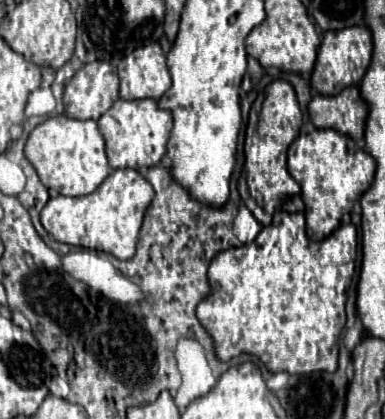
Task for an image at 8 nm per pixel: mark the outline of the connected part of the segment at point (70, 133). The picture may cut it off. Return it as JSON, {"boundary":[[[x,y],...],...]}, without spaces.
{"boundary":[[[66,115],[50,117],[30,133],[24,153],[38,171],[44,187],[54,189],[60,195],[70,195],[70,197],[90,195],[114,171],[106,159],[104,137],[98,129],[98,123],[92,119],[80,121],[80,119],[70,119]]]}

